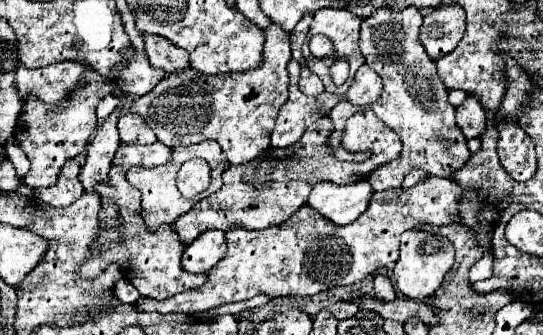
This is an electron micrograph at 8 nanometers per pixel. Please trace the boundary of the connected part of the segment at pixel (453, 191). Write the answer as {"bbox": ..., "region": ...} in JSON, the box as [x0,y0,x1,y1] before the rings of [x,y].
{"bbox":[136,177,458,315],"region":[[[428,177],[412,189],[398,187],[374,193],[364,215],[345,227],[334,225],[312,207],[298,209],[290,215],[288,223],[260,229],[258,233],[246,229],[226,231],[226,257],[210,269],[202,287],[178,293],[164,301],[142,297],[136,307],[142,311],[192,315],[224,303],[244,301],[258,293],[268,293],[270,297],[310,297],[332,287],[352,285],[388,263],[394,263],[404,231],[420,225],[442,227],[452,223],[458,223],[458,185],[442,177]]]}

